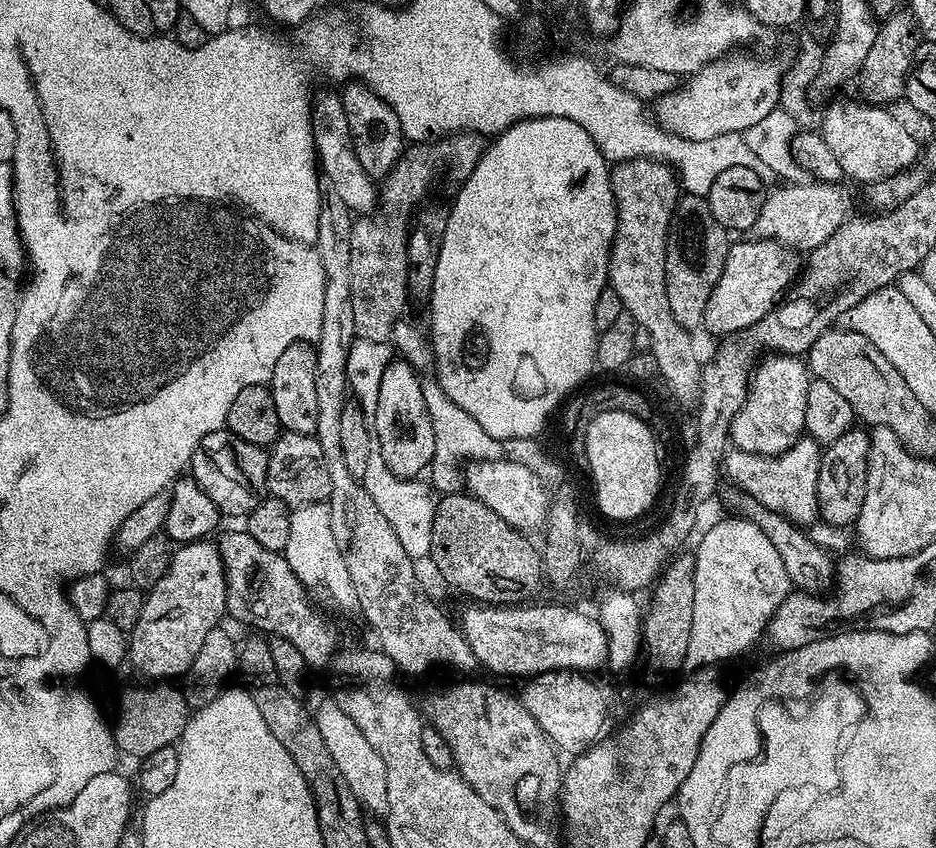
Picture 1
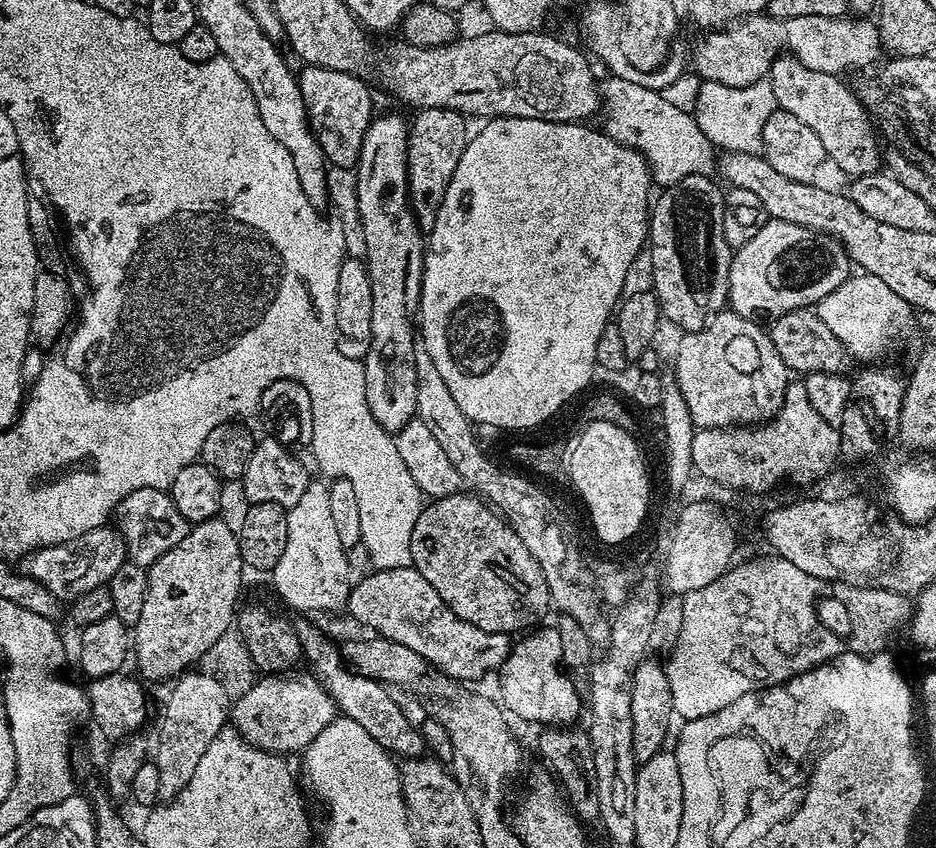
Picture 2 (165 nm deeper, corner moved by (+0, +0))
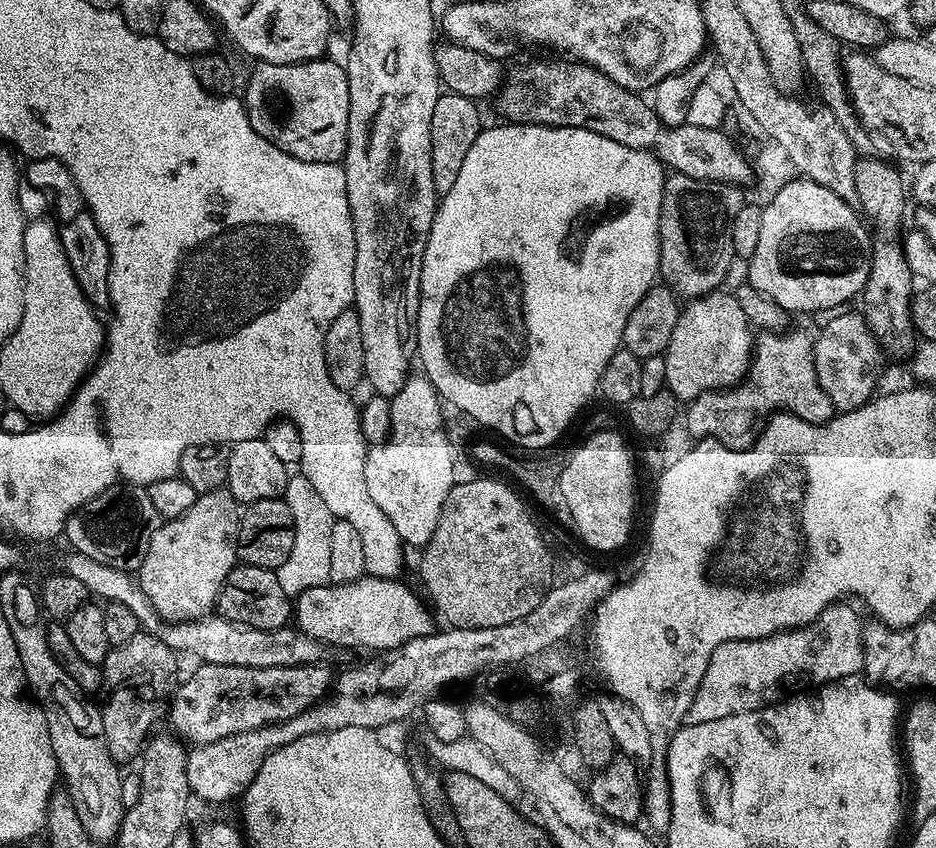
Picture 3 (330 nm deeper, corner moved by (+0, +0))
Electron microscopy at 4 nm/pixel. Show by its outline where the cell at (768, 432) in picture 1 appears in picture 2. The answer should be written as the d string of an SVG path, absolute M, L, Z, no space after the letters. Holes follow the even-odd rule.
M725 310L702 330L685 332L679 338L674 379L682 390L682 398L686 398L697 429L763 424L784 404L790 371L775 350L769 333L757 321Z

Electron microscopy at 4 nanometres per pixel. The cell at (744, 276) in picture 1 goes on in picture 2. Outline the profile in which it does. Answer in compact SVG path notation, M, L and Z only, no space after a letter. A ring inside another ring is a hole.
M769 218L762 230L758 230L758 234L754 234L750 242L746 242L746 246L735 249L730 266L728 304L731 311L737 312L742 318L757 322L773 322L788 311L812 308L820 299L838 290L850 277L848 268L850 269L848 251L834 237L815 232L806 226L798 226L794 222Z

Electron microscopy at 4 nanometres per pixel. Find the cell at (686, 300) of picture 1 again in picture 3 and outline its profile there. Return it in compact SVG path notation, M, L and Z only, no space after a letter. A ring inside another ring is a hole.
M672 174L665 179L660 207L659 279L680 298L695 298L717 291L732 268L734 253L730 226L746 202L735 184L706 182Z

